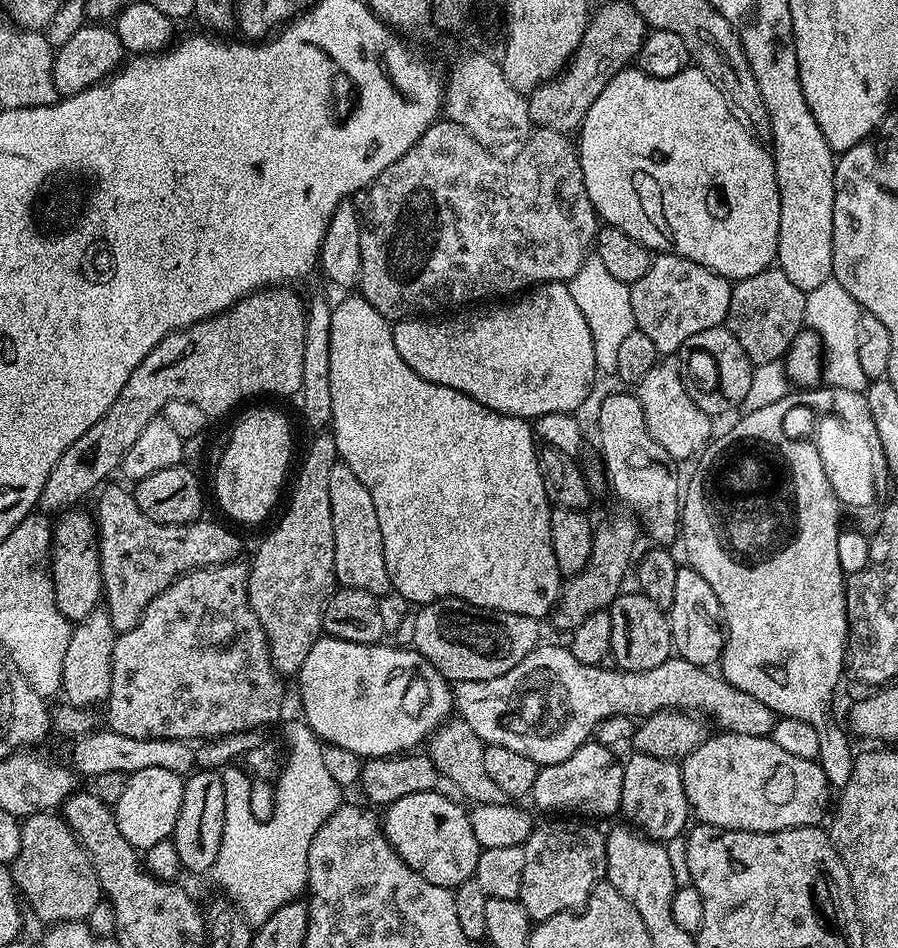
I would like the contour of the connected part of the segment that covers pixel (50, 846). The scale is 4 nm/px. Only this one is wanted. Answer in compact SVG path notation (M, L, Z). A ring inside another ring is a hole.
M55 811L36 812L33 816L23 817L18 854L10 867L19 895L26 904L28 899L33 914L45 920L45 925L65 924L67 920L87 921L90 910L101 903L96 867L63 815Z

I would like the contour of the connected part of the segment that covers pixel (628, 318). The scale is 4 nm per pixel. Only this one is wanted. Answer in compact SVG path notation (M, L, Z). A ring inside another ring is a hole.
M589 255L584 265L574 274L574 278L567 281L570 294L582 310L582 318L586 318L586 326L590 326L590 338L594 338L594 358L597 369L601 373L615 374L618 370L618 350L630 333L636 331L634 310L630 310L630 287L618 282L606 271L602 258Z

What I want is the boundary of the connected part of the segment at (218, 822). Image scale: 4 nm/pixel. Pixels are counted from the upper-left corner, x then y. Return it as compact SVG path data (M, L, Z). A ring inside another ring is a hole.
M197 770L184 781L182 810L170 837L178 850L180 867L187 872L211 873L222 846L222 830L226 822L224 778L216 770Z

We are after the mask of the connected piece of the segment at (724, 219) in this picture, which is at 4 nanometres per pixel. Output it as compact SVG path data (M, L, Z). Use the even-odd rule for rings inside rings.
M636 66L624 68L608 83L606 90L602 90L598 98L594 98L594 106L590 106L586 118L581 122L578 135L578 151L582 178L586 182L586 194L590 194L590 202L597 217L607 227L630 234L630 238L642 242L642 246L646 246L653 253L672 252L676 256L690 258L690 262L698 262L698 266L706 266L733 282L745 280L773 267L780 229L780 191L776 181L776 163L772 160L771 151L746 126L742 126L742 122L738 122L734 114L730 114L730 106L726 106L726 98L722 98L718 86L714 86L714 82L710 82L710 78L706 78L706 74L702 74L699 68L689 66L683 72L674 74L674 78L647 76Z

